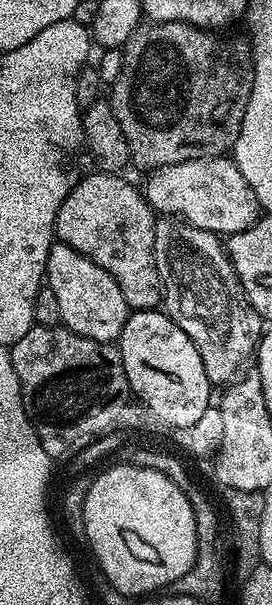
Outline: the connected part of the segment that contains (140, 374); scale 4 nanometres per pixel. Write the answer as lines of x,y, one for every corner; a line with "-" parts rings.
158,309
131,312
116,348
126,360
135,389
161,413
171,430
190,429
192,423
212,407
212,386
204,371
204,362
200,360
200,351
196,351
196,343
192,343
192,339
188,339
188,335
184,335
184,331
180,331
178,324
165,312

